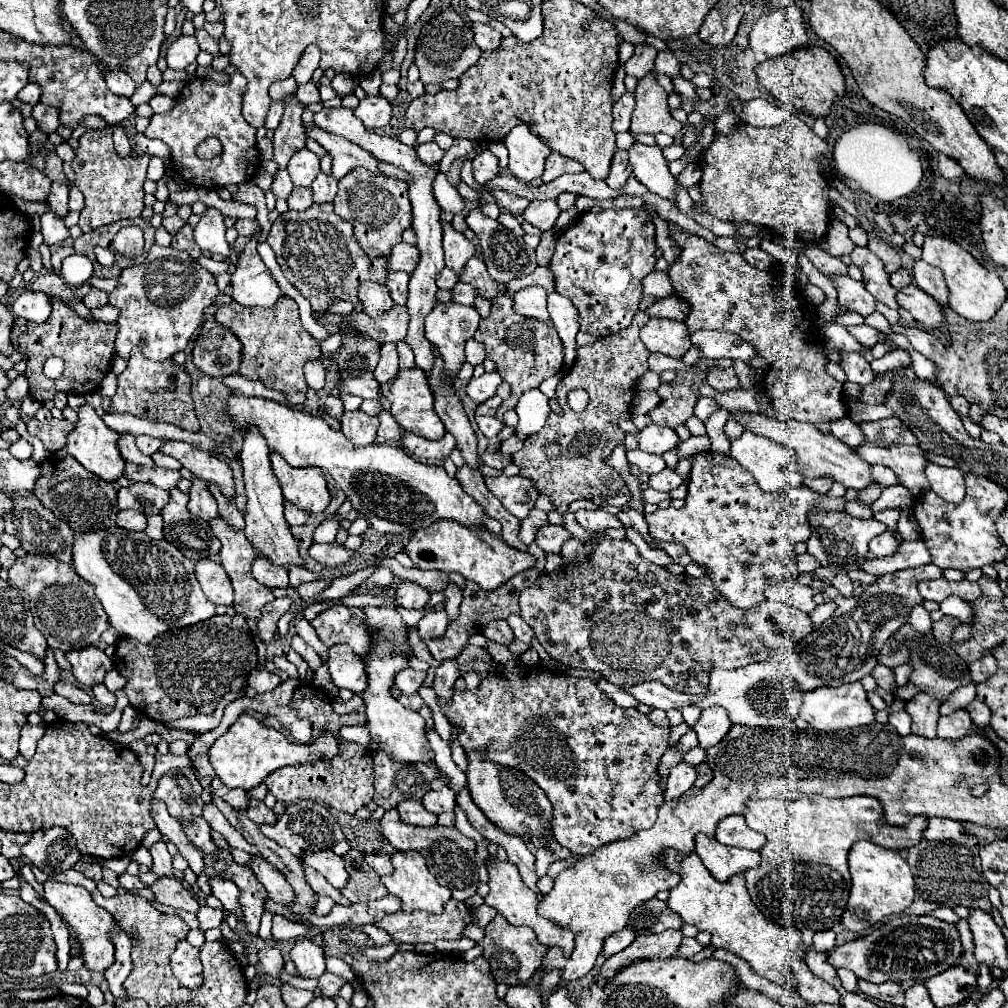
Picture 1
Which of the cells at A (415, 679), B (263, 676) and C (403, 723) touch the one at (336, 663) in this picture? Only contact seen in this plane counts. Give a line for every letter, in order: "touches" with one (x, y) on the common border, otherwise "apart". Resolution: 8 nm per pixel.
A: apart
B: apart
C: touches (364, 673)

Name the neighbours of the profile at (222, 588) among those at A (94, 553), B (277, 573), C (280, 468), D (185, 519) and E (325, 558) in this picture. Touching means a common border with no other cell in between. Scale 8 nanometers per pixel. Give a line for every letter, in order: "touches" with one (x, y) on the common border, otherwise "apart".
A: touches (201, 587)
B: apart
C: apart
D: touches (206, 558)
E: apart

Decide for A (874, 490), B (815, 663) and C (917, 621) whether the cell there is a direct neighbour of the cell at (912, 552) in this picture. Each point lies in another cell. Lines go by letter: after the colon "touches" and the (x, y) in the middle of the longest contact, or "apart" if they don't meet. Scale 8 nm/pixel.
A: apart
B: touches (904, 568)
C: apart

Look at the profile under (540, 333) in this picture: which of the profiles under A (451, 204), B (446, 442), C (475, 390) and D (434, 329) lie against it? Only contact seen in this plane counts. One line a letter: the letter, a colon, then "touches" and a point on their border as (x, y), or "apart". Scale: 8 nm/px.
A: apart
B: apart
C: touches (500, 373)
D: touches (476, 328)

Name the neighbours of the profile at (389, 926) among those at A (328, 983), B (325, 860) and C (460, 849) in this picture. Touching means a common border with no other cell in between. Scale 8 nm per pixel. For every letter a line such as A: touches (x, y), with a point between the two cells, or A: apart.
A: apart
B: apart
C: touches (457, 899)

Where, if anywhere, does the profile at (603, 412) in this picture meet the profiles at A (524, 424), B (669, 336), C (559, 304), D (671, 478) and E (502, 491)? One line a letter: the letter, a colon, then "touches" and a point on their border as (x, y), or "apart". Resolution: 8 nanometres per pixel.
A: touches (540, 428)
B: touches (641, 338)
C: touches (575, 358)
D: apart
E: touches (531, 482)

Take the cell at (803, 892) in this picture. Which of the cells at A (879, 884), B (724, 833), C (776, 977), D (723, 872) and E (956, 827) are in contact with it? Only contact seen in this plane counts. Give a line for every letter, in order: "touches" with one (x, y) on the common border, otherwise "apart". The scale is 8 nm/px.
A: touches (848, 866)
B: touches (756, 831)
C: touches (762, 912)
D: touches (756, 866)
E: touches (925, 827)

